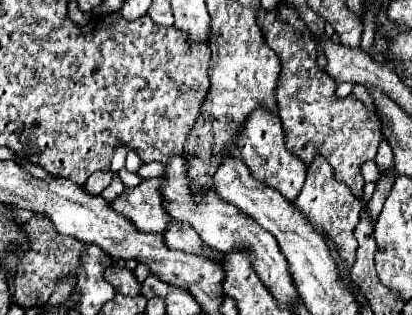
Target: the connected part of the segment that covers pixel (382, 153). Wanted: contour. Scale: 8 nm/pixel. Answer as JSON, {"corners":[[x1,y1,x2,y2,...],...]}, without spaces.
{"corners":[[381,142,379,148,377,148,377,156,375,156,375,162,377,166,385,172,389,166,393,166,393,150,387,142]]}

